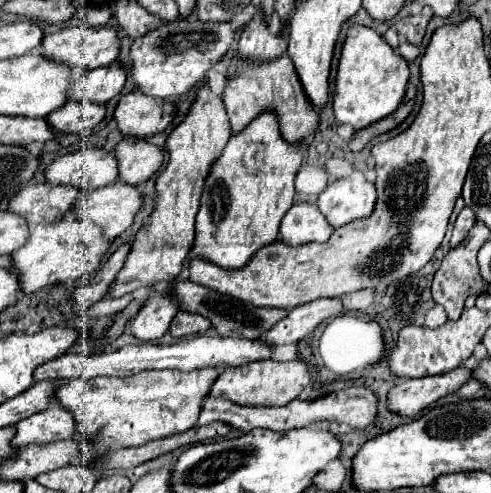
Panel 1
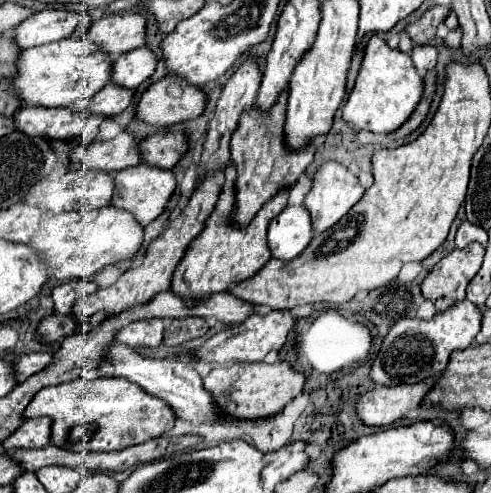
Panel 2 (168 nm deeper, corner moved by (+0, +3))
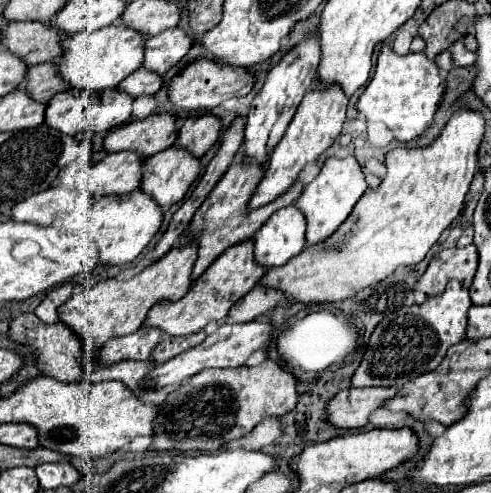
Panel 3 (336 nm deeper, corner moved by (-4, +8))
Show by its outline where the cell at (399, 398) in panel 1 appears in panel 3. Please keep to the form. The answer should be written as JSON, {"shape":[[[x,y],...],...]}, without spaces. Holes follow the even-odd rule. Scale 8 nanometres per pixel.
{"shape":[[[345,388],[327,404],[327,422],[335,428],[363,428],[373,410],[395,396],[395,388]]]}

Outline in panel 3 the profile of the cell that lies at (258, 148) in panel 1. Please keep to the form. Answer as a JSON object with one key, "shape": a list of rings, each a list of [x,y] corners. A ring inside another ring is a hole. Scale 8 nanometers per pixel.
{"shape":[[[247,240],[243,244],[237,244],[235,248],[229,248],[223,252],[221,258],[217,258],[207,272],[195,282],[193,288],[189,288],[189,292],[179,300],[179,302],[159,302],[155,304],[143,326],[141,328],[159,328],[161,332],[169,334],[169,336],[189,336],[195,332],[201,332],[209,322],[221,322],[231,306],[241,300],[263,276],[265,276],[263,266],[255,264],[253,260],[253,242]]]}

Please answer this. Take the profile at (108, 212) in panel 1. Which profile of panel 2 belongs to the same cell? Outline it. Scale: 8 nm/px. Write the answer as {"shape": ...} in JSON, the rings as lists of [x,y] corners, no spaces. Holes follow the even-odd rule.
{"shape":[[[139,163],[135,167],[129,167],[129,169],[115,173],[115,191],[113,191],[113,197],[111,197],[111,205],[133,213],[137,223],[145,227],[157,215],[163,213],[165,203],[169,201],[173,189],[175,189],[175,177],[173,177],[171,171],[163,171],[163,169]]]}

